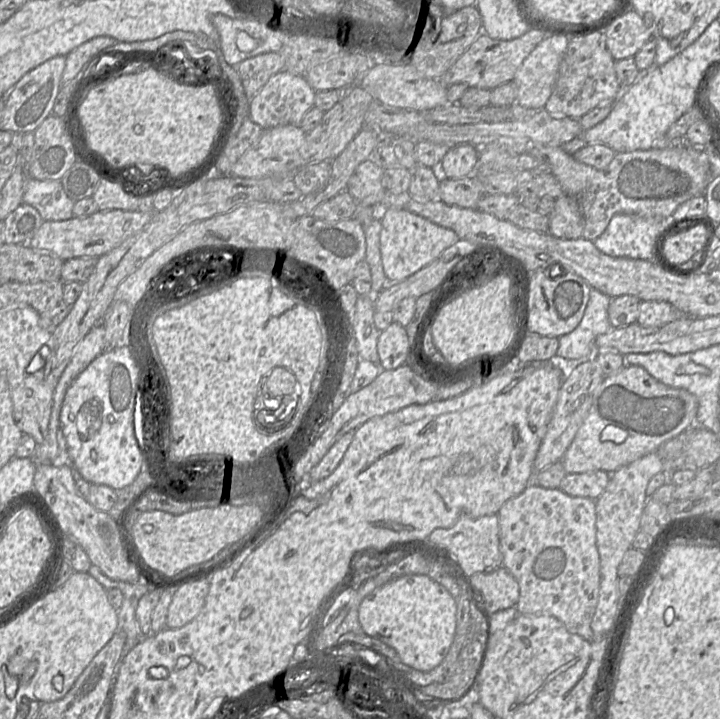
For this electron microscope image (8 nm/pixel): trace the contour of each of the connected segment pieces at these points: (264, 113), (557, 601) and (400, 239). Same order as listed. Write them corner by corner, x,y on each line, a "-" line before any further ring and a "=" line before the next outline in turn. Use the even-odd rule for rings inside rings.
282,70
272,75
249,102
249,117
263,130
283,125
299,125
304,115
314,106
316,91
304,76
=
531,482
523,492
507,500
498,511
500,528
500,547
503,553
503,566
519,583
519,600
516,609
519,614
547,613
559,619
571,633
584,635
590,627
596,610
600,590
600,557
596,543
596,502
589,497
571,496
560,488
544,488
=
381,209
380,253
389,283
398,283
434,261
459,237
445,227
404,209

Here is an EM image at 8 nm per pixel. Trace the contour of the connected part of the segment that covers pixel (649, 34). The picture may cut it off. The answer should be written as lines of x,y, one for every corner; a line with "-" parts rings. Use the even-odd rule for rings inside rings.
628,11
609,23
602,32
606,46
615,61
634,57
653,37
653,17

